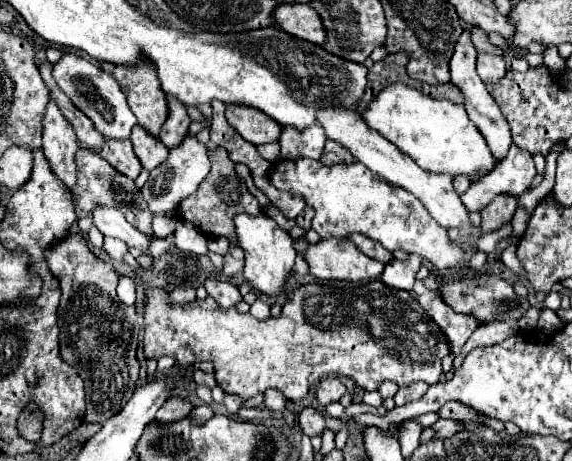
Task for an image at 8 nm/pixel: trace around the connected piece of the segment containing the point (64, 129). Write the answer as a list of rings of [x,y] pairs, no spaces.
[[[53,101],[47,105],[45,113],[45,131],[43,131],[43,153],[51,165],[51,171],[63,185],[73,191],[77,183],[77,167],[75,167],[75,151],[77,139],[73,137],[73,129]]]

